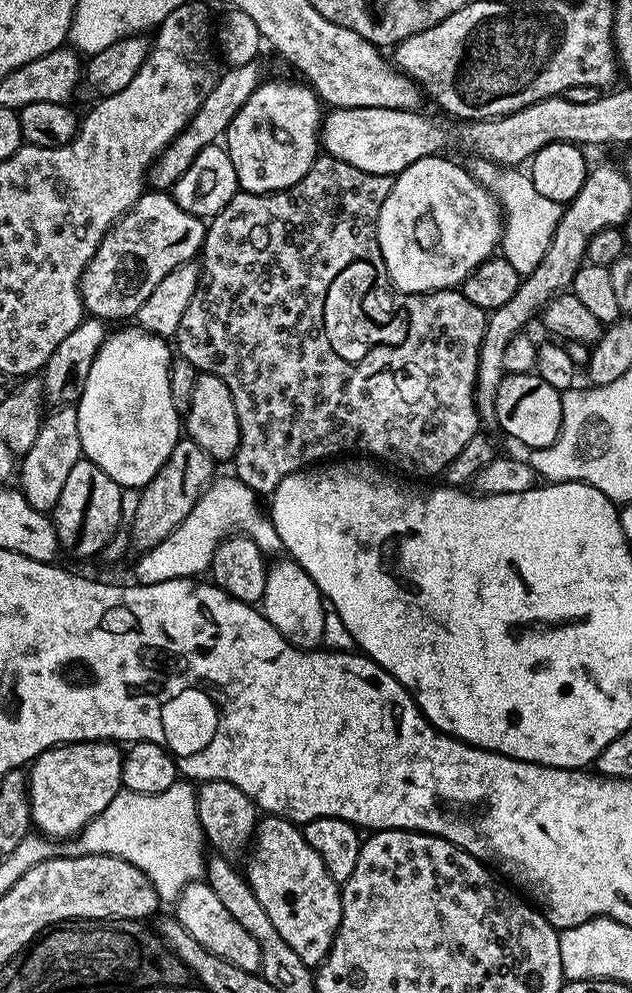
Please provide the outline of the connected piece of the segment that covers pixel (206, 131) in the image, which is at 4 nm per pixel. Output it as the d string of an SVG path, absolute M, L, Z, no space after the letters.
M255 59L245 65L229 67L221 75L220 79L216 81L214 90L210 90L210 94L206 94L206 102L202 102L202 106L198 106L192 121L185 126L183 132L177 134L169 142L164 153L148 169L147 183L153 189L171 189L172 185L178 182L178 178L182 178L182 174L186 174L190 162L194 162L194 158L198 158L200 151L206 146L217 143L227 133L234 114L238 114L238 110L242 110L246 98L250 98L250 94L254 94L256 87L265 79L264 68L260 63L259 59Z

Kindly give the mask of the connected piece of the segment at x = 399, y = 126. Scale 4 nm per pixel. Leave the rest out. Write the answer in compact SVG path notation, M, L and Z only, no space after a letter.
M333 108L323 117L320 143L327 155L350 162L350 166L358 166L366 174L395 177L414 162L443 153L448 144L447 130L422 113L389 108Z

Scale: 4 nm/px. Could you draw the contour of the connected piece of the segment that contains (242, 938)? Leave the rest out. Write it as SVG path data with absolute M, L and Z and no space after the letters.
M206 882L187 884L182 890L182 894L174 902L174 915L176 920L197 942L202 942L206 950L212 954L218 954L226 962L238 966L238 970L259 973L261 971L262 950L258 950L258 942L246 931L240 923L234 922L234 917L226 906L222 906L222 901L218 899L218 894Z

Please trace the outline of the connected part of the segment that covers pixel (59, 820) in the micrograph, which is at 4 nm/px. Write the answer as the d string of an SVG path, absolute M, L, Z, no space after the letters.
M80 740L77 744L61 744L37 756L27 771L28 801L35 831L56 842L79 836L82 829L98 814L102 814L102 810L106 810L106 806L110 806L112 799L122 791L120 779L123 765L124 752L121 745L110 740Z

